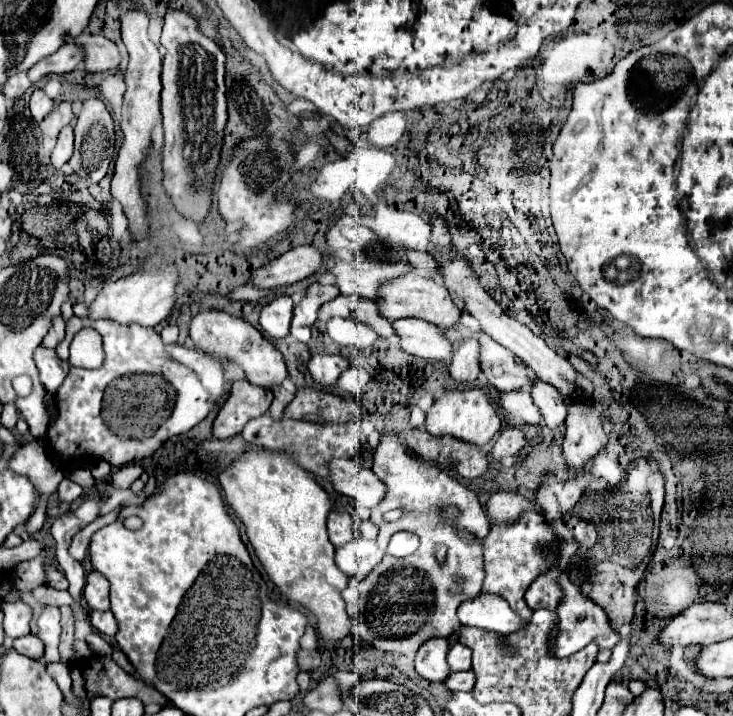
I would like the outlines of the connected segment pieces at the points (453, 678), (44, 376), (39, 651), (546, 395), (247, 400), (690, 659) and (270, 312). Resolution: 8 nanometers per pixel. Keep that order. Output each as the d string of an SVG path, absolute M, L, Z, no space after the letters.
M467 670L467 672L451 672L445 680L445 686L451 690L451 692L471 692L473 690L473 684L475 684L475 674L473 670Z
M39 346L35 350L35 364L39 368L39 376L41 376L41 384L45 386L45 390L49 394L55 394L55 390L63 384L67 372L69 372L69 364L63 362L55 350L43 348Z
M27 634L27 636L21 636L21 638L15 638L13 640L13 648L23 654L23 656L29 656L29 658L41 658L43 656L43 642L33 636L33 634Z
M535 378L535 384L531 388L531 396L533 396L535 404L539 406L547 428L559 430L565 424L565 416L567 416L567 404L565 404L561 392L555 386L545 384Z
M249 380L233 382L231 394L213 424L215 438L231 438L239 434L251 418L263 416L269 410L271 400L273 394L267 388L255 386Z
M693 644L693 646L685 646L683 648L683 660L685 660L685 664L697 674L697 676L701 676L699 672L697 672L697 658L699 658L699 652L703 650L705 646L701 646L701 644Z
M277 296L273 302L269 302L259 316L261 328L271 338L285 338L289 334L289 322L293 316L293 302L289 296Z

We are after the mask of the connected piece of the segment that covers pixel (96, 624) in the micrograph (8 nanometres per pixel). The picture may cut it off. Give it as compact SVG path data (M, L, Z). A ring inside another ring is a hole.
M93 610L89 618L91 618L91 626L97 632L105 634L107 638L113 638L117 634L117 622L115 622L115 618L113 618L111 612L95 612Z

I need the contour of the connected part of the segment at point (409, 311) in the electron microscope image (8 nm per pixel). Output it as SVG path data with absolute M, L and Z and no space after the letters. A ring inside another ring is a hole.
M409 272L409 276L403 276L401 280L391 280L383 286L379 300L377 300L379 312L389 318L389 320L399 320L399 318L421 318L431 324L437 324L445 330L453 328L459 324L459 318L463 310L453 302L451 294L447 292L445 284L441 280L429 280L421 276L419 272Z

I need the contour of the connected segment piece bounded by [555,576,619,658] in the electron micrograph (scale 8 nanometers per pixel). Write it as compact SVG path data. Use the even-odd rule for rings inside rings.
M561 576L561 584L565 590L565 600L557 610L559 612L559 636L557 636L555 656L559 656L559 658L571 656L571 654L579 652L581 648L585 648L591 640L597 640L599 648L613 648L619 642L619 634L613 632L613 628L609 626L607 614L591 600L579 596L579 588L575 588L575 584L571 584L567 576Z

